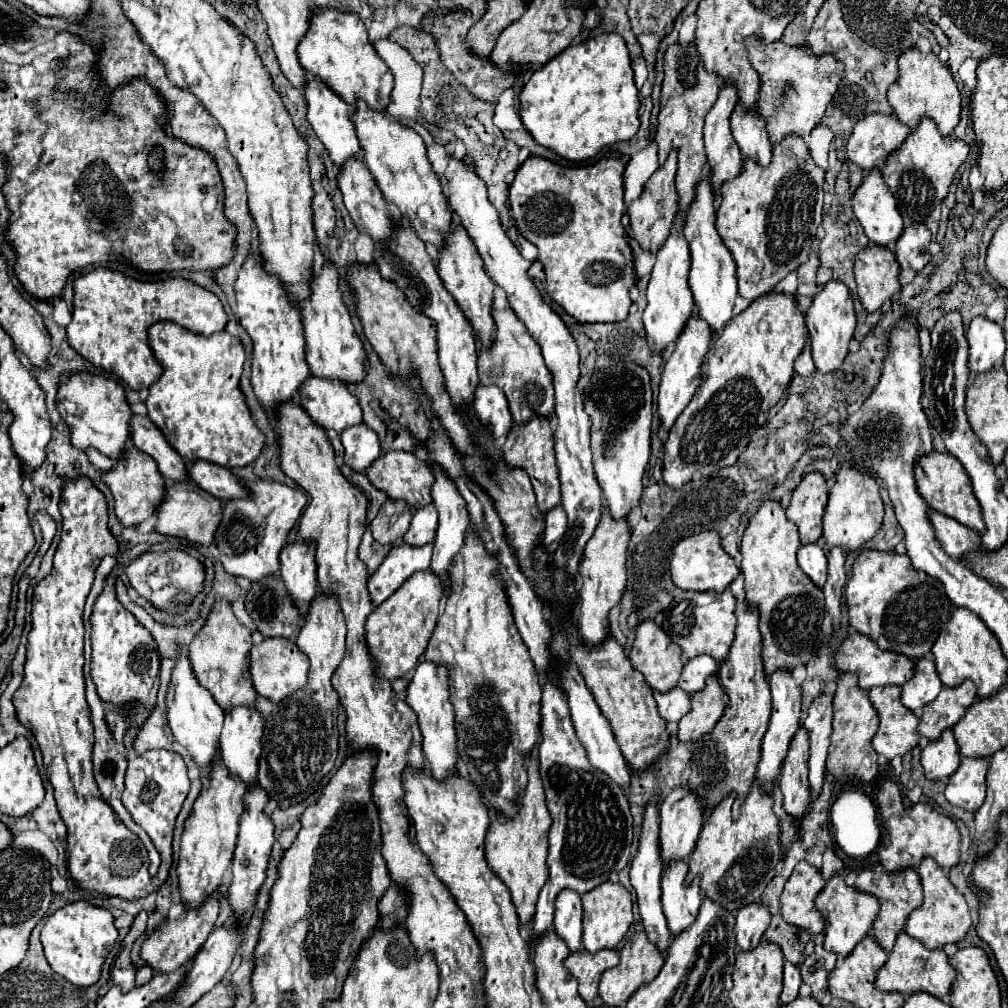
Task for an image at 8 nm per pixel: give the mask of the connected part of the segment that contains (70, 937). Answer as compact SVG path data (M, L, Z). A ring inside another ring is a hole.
M87 901L69 903L63 909L55 911L41 929L41 943L45 951L45 959L55 973L65 977L69 983L77 987L91 987L99 981L103 963L117 941L117 927L113 923L113 915L103 909L95 907Z

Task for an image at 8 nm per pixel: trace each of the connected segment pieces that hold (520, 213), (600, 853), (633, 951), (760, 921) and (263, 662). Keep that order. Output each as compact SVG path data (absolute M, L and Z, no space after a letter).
M617 155L603 157L601 161L597 161L593 165L587 165L587 167L563 167L563 165L553 163L549 159L543 159L543 157L529 157L517 169L515 179L513 179L511 187L509 187L509 203L511 203L513 219L517 223L517 229L525 235L525 239L529 239L539 249L539 261L543 263L543 269L545 269L545 275L547 275L547 293L549 293L549 297L555 303L559 303L571 317L575 317L577 321L583 321L583 323L623 321L627 317L627 313L629 313L629 307L631 307L629 291L637 283L637 277L635 277L635 269L633 269L633 251L631 251L631 245L627 241L625 227L621 225L621 217L623 217L623 209L625 209L625 205L623 205L623 171L625 171L625 163Z
M551 675L545 677L543 685L539 761L553 825L549 831L547 857L549 879L539 893L535 911L535 941L553 927L553 903L557 893L573 889L583 895L605 883L611 873L619 873L629 863L633 843L633 817L627 795L603 771L589 763L587 753L575 735L565 695Z
M645 931L633 933L633 937L629 937L625 941L625 947L621 949L621 961L619 961L619 965L607 969L601 975L599 999L603 1003L609 1003L609 1005L625 1005L627 999L633 995L633 991L637 991L637 987L641 987L641 985L649 983L649 979L657 977L657 973L661 971L663 963L665 963L665 957L657 949L657 945L647 939L647 933Z
M751 903L751 905L743 907L743 909L739 909L737 925L735 925L737 945L743 951L755 949L759 945L759 941L763 939L767 927L769 927L769 921L771 921L771 913L769 913L769 909L765 905Z
M271 637L263 639L259 645L253 645L251 649L251 677L253 677L253 687L259 695L267 697L273 703L279 703L293 691L305 687L307 683L307 671L309 671L309 661L307 657L299 651L299 647L283 637Z

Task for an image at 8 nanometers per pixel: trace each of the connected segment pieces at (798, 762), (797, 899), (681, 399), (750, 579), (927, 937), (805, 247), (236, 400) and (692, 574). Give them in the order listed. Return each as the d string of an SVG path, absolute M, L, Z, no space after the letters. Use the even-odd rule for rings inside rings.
M801 727L793 737L793 743L789 745L789 753L785 757L779 777L779 789L783 793L783 809L795 819L805 817L811 807L807 761L809 761L809 739L807 731Z
M801 861L793 869L781 893L783 919L799 929L821 933L825 921L821 919L821 915L817 915L813 901L823 887L825 887L825 879L821 877L821 873L815 867L811 867L807 861Z
M697 313L691 315L691 319L685 323L679 339L675 341L675 349L673 349L671 357L663 365L657 413L661 417L661 423L667 429L675 423L675 419L681 415L681 411L685 409L685 405L691 401L693 393L701 385L701 365L703 365L703 359L705 359L705 353L709 349L711 339L713 339L713 331L709 329L709 325L703 319L699 319Z
M767 499L757 513L751 517L743 541L741 541L741 571L745 575L745 593L747 593L747 603L759 607L759 629L763 635L763 663L765 663L765 673L771 675L777 667L785 669L795 669L797 665L805 665L811 659L811 653L815 651L819 639L823 637L821 633L821 621L825 617L825 607L823 607L823 595L821 589L799 569L797 565L797 549L799 549L799 533L797 525L785 517L785 509L781 501Z
M925 859L925 863L917 867L917 873L923 885L925 899L923 899L923 907L913 911L913 915L909 915L905 933L921 941L927 949L941 949L947 943L959 943L971 927L971 917L969 917L969 907L965 903L965 897L953 887L953 883L947 879L943 869L937 867L937 863L933 863L933 859Z
M787 135L781 143L773 145L773 159L767 167L761 167L753 159L743 161L743 169L737 179L729 179L721 187L721 205L717 211L717 229L725 239L725 245L735 257L737 277L739 277L739 295L753 301L771 291L787 273L795 271L811 251L811 243L817 235L821 223L821 207L825 197L825 169L821 169L801 135Z
M159 321L149 327L149 347L163 367L163 373L149 387L149 397L145 401L147 415L185 463L191 465L197 459L203 459L227 469L253 463L259 457L265 439L253 423L239 389L239 377L245 363L245 351L239 337L233 337L227 331L203 337L173 321Z
M701 531L697 535L679 541L677 547L673 549L669 571L675 587L683 591L717 591L717 593L725 591L729 583L739 575L737 565L721 547L717 531Z

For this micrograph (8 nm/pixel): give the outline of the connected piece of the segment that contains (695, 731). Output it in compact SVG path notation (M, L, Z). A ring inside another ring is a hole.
M711 675L705 681L705 689L691 695L691 711L679 721L679 739L697 741L701 735L709 733L723 715L725 703L727 695L717 677Z

